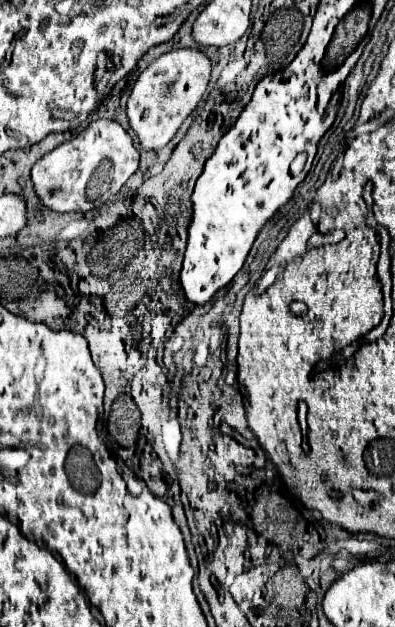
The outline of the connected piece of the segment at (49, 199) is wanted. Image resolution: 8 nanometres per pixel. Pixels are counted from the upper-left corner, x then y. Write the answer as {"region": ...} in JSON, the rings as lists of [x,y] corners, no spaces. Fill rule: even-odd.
{"region":[[[95,120],[73,140],[57,146],[33,166],[31,178],[39,200],[57,212],[87,214],[115,196],[139,166],[131,136],[113,120]]]}

